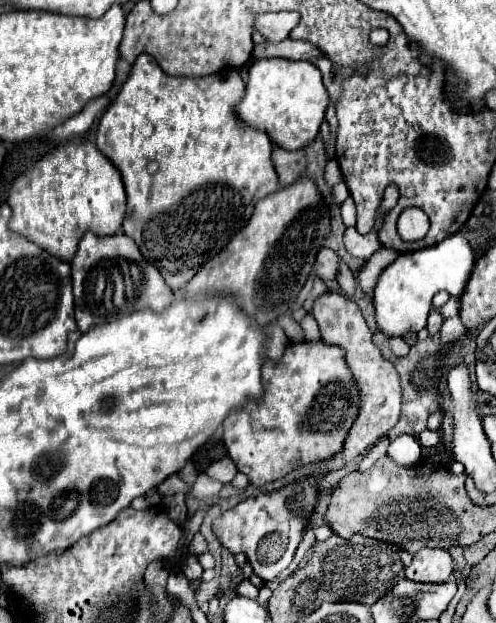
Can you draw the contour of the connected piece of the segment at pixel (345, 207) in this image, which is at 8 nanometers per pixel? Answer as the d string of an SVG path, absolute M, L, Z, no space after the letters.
M348 198L344 204L342 204L342 220L348 228L356 226L356 206L354 206L354 200Z

